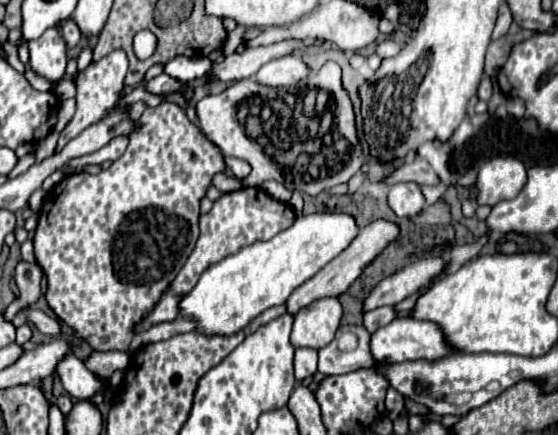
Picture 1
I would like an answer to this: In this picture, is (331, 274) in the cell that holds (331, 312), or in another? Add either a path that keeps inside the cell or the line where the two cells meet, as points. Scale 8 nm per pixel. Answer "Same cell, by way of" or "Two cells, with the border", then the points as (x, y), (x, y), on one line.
Two cells, with the border (294, 316), (300, 309), (307, 307), (318, 299), (323, 299), (324, 297), (338, 298)

